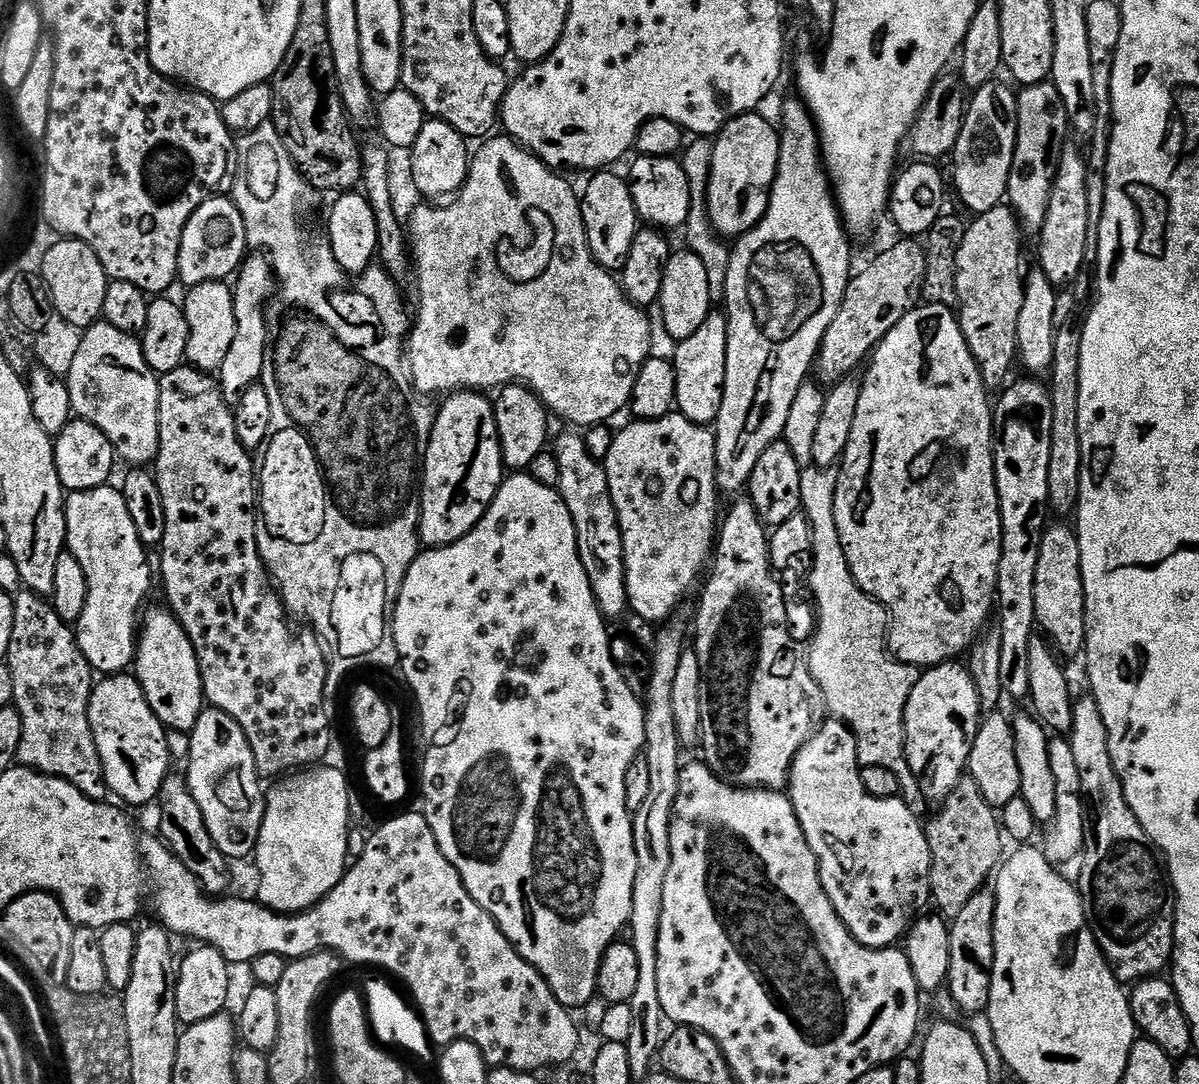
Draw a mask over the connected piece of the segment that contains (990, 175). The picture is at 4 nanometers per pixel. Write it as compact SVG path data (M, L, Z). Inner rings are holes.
M1001 82L984 84L981 88L971 93L968 113L964 115L962 134L958 134L956 149L950 153L952 168L956 171L956 192L960 200L969 208L972 214L992 214L996 207L1008 195L1008 183L1010 182L1010 166L1014 166L1014 146L1018 134L1018 122L1016 121L1016 97L1015 91L1011 92Z

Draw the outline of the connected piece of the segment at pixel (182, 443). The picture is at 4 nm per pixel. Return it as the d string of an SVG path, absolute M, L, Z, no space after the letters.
M183 364L175 370L165 373L159 381L159 442L156 447L154 460L240 460L240 452L245 450L245 448L238 442L235 411L231 408L231 405L228 405L222 399L217 377Z

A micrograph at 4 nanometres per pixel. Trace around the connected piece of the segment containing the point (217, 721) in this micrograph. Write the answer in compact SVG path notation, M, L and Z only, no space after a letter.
M208 706L196 719L190 739L186 788L197 800L210 838L229 861L251 857L264 821L266 792L260 789L262 777L256 771L252 747L242 726L230 714Z

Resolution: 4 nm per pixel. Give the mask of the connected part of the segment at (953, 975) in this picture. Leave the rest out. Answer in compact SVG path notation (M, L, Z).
M991 887L981 888L970 902L966 902L962 914L950 924L950 966L946 981L946 992L964 1012L983 1013L988 1007L992 967L994 966L994 930L996 929L996 893Z

